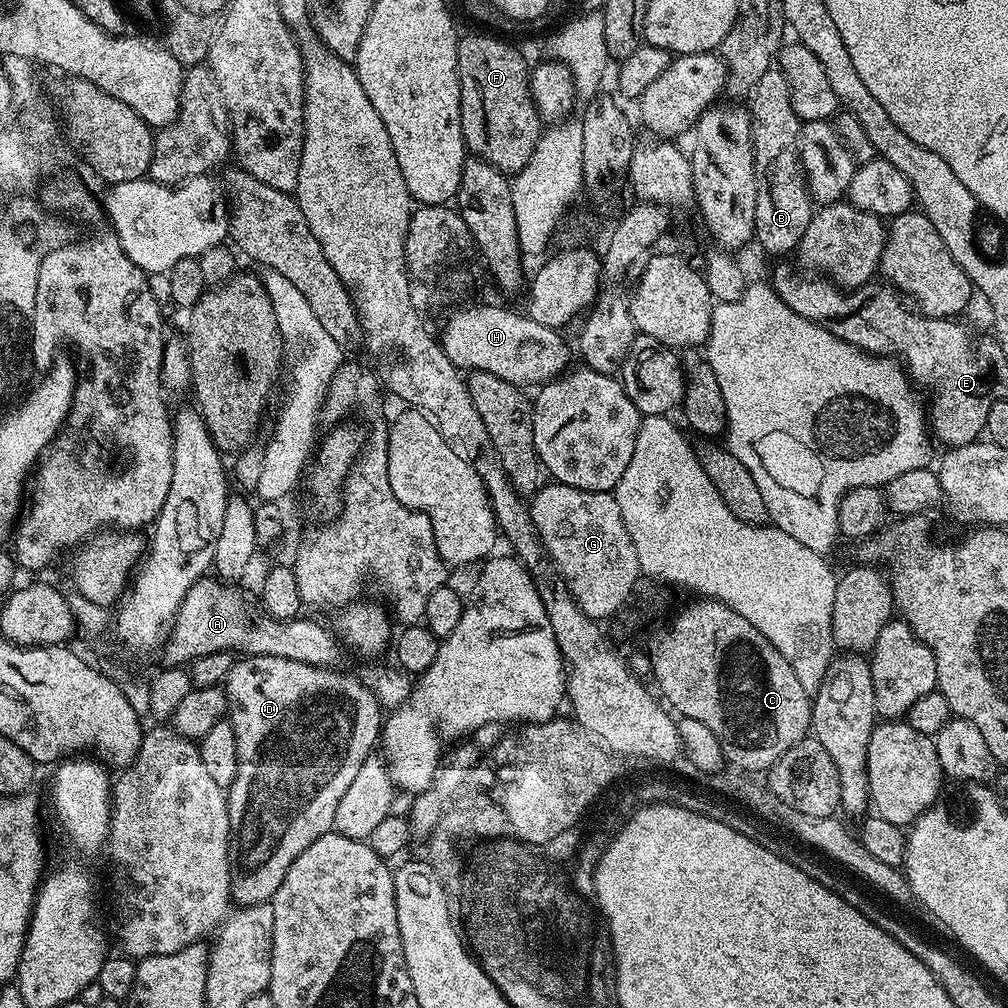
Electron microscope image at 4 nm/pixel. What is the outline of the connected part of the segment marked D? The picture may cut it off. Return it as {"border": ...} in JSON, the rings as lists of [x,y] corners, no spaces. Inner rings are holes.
{"border":[[[244,656],[233,663],[232,669],[228,672],[228,679],[222,687],[228,696],[228,715],[226,719],[234,726],[234,742],[238,746],[238,774],[234,782],[227,788],[229,808],[229,830],[231,832],[231,899],[237,905],[247,906],[250,904],[267,904],[272,895],[282,886],[282,878],[286,878],[286,870],[294,866],[294,858],[310,846],[310,842],[318,842],[326,833],[333,831],[334,814],[338,810],[338,802],[342,802],[346,795],[346,789],[358,770],[362,770],[362,762],[373,755],[375,746],[382,736],[382,709],[380,701],[372,692],[371,687],[363,679],[355,680],[352,676],[343,676],[336,672],[335,667],[315,668],[313,664],[298,662],[290,658],[278,658],[277,656]]]}

